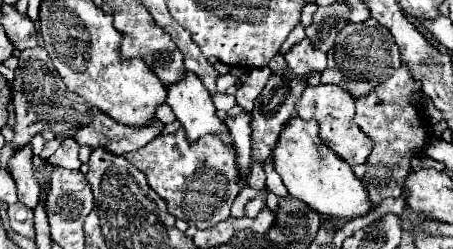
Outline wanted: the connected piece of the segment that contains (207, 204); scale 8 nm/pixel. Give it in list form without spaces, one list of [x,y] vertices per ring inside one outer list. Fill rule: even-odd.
[[[180,128],[172,134],[160,134],[150,144],[132,154],[124,154],[136,168],[146,174],[152,190],[166,200],[168,210],[174,218],[186,220],[190,226],[212,228],[220,220],[230,216],[230,206],[238,196],[238,170],[236,150],[226,146],[214,134],[198,138],[198,142],[186,142],[186,132]]]

